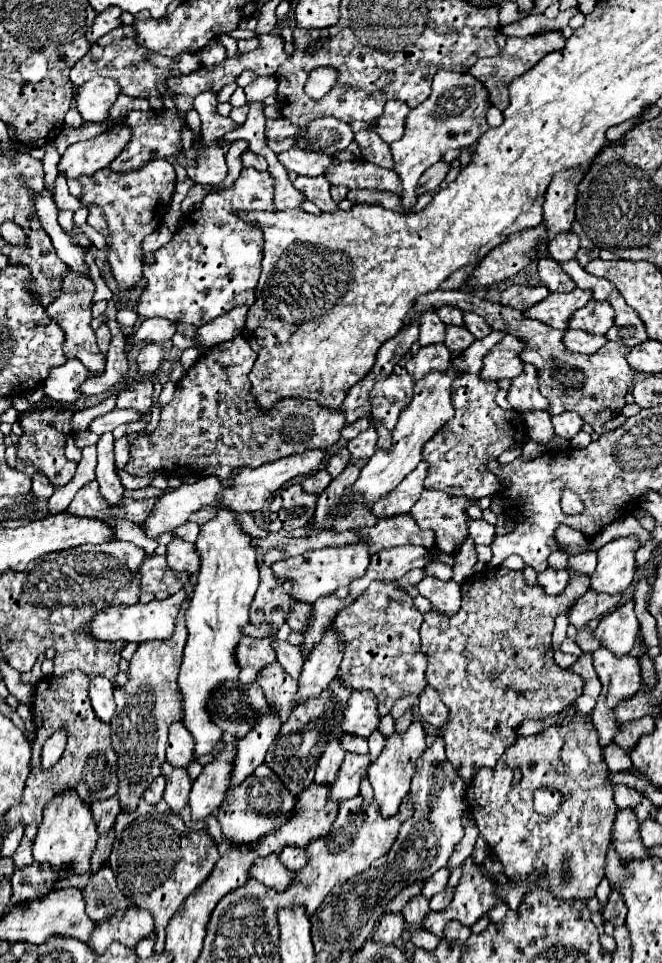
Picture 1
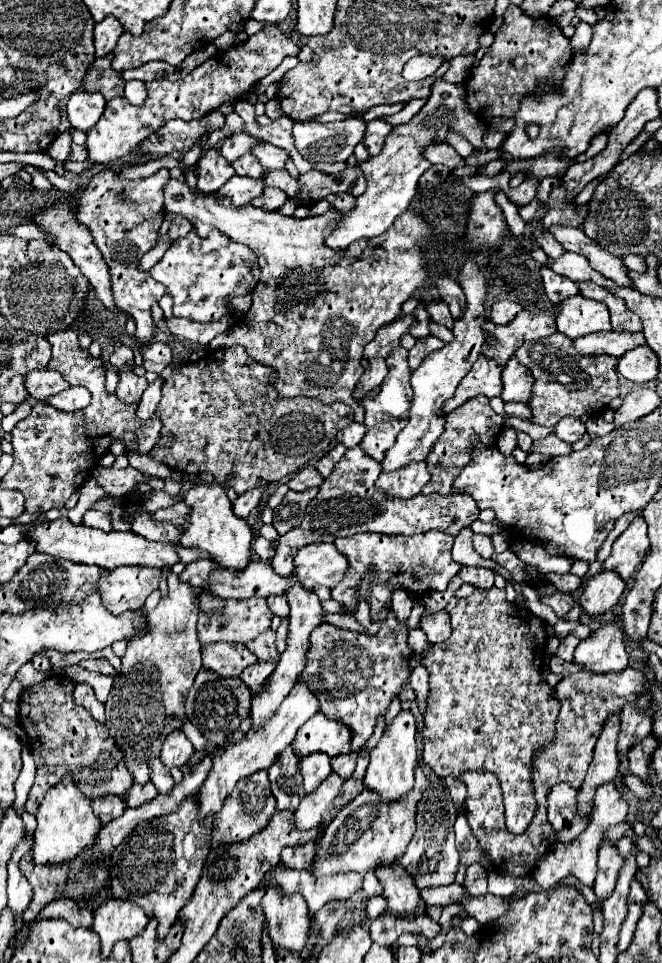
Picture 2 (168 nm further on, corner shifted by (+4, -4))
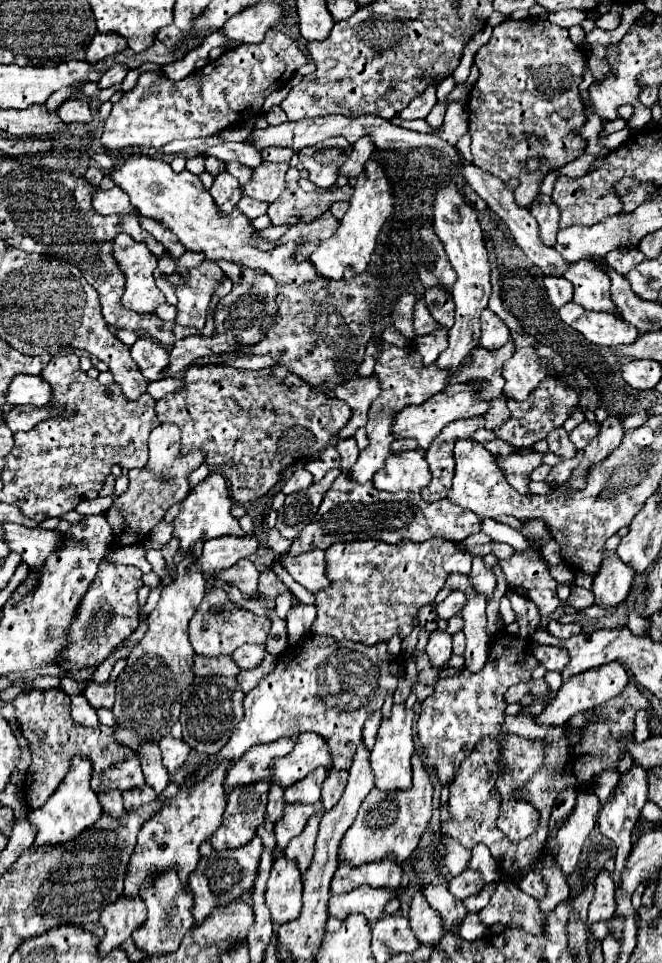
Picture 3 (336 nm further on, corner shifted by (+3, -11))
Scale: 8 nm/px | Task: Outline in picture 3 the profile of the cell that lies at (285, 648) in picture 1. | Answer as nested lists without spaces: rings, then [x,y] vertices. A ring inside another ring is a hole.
[[[243,645],[237,651],[233,651],[231,657],[241,669],[253,669],[265,659],[265,655],[267,655],[265,645]]]

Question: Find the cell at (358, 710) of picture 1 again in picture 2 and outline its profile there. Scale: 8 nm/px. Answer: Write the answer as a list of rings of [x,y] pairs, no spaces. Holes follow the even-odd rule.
[[[324,714],[312,716],[296,734],[294,750],[298,758],[304,758],[312,752],[324,752],[330,758],[350,752],[352,732],[336,720],[328,720]]]

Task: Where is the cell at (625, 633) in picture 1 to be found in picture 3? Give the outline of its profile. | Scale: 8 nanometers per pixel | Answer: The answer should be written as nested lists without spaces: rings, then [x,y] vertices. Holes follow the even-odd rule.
[[[607,663],[607,665],[601,665],[601,667],[593,667],[591,671],[583,671],[581,675],[573,675],[569,677],[559,693],[557,693],[557,699],[553,703],[549,703],[543,713],[539,715],[539,721],[543,725],[563,725],[565,721],[569,721],[573,715],[577,715],[579,711],[585,711],[585,709],[591,709],[591,707],[597,707],[605,701],[609,701],[611,697],[619,695],[623,691],[623,687],[629,683],[629,677],[627,677],[627,671],[621,663]]]

